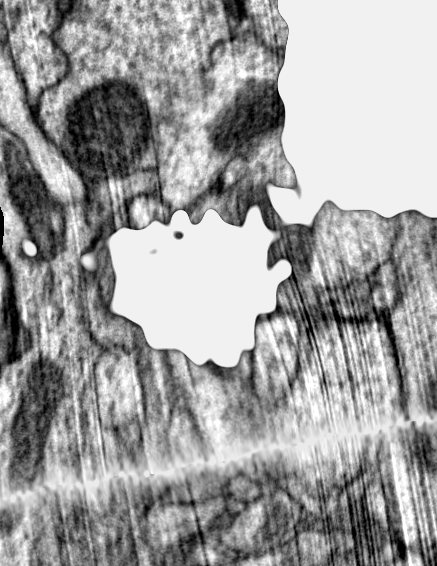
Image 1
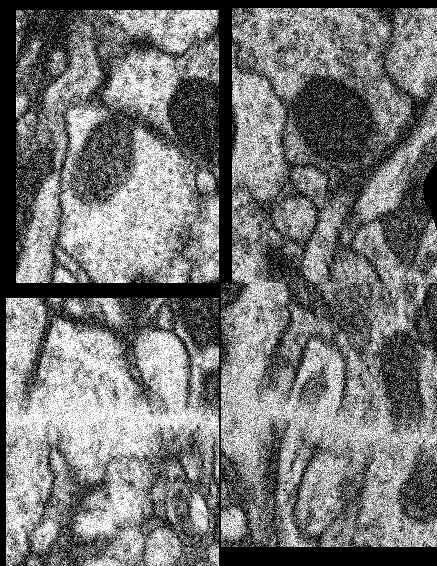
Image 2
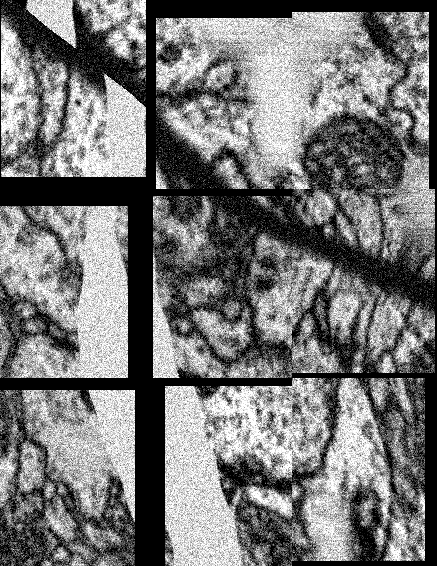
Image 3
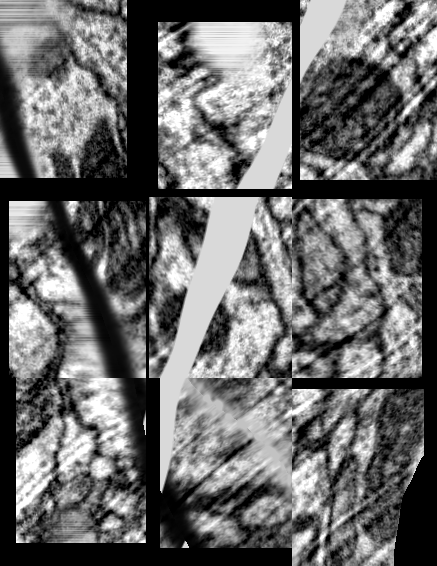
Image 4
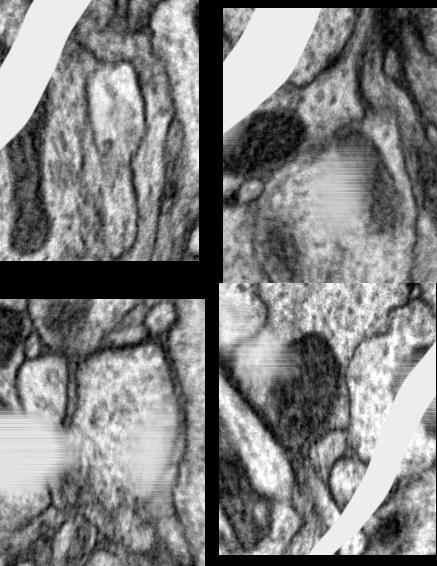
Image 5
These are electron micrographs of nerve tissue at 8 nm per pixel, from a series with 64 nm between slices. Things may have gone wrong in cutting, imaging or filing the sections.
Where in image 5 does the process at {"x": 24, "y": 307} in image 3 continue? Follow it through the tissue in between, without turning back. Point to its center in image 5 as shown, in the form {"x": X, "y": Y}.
{"x": 160, "y": 316}

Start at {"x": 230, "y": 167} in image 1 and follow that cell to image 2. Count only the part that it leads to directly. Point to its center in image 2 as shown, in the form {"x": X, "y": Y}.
{"x": 206, "y": 183}

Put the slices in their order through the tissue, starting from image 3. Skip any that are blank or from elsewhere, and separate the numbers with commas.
3, 4, 1, 5, 2

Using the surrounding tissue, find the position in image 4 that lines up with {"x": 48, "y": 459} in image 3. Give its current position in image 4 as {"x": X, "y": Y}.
{"x": 106, "y": 435}

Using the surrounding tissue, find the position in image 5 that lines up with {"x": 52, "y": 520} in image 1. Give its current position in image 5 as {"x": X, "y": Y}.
{"x": 74, "y": 240}

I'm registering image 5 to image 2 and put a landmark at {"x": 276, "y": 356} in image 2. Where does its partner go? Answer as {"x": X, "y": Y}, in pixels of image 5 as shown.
{"x": 165, "y": 85}

